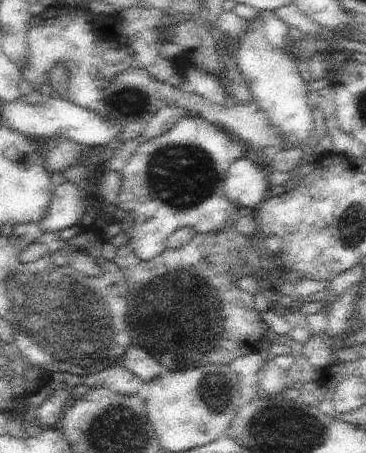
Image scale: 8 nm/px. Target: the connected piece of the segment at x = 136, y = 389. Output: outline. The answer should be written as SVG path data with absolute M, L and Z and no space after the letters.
M122 362L97 374L86 376L84 382L89 388L108 388L113 392L120 392L120 394L143 393L141 389L145 383L130 372Z

